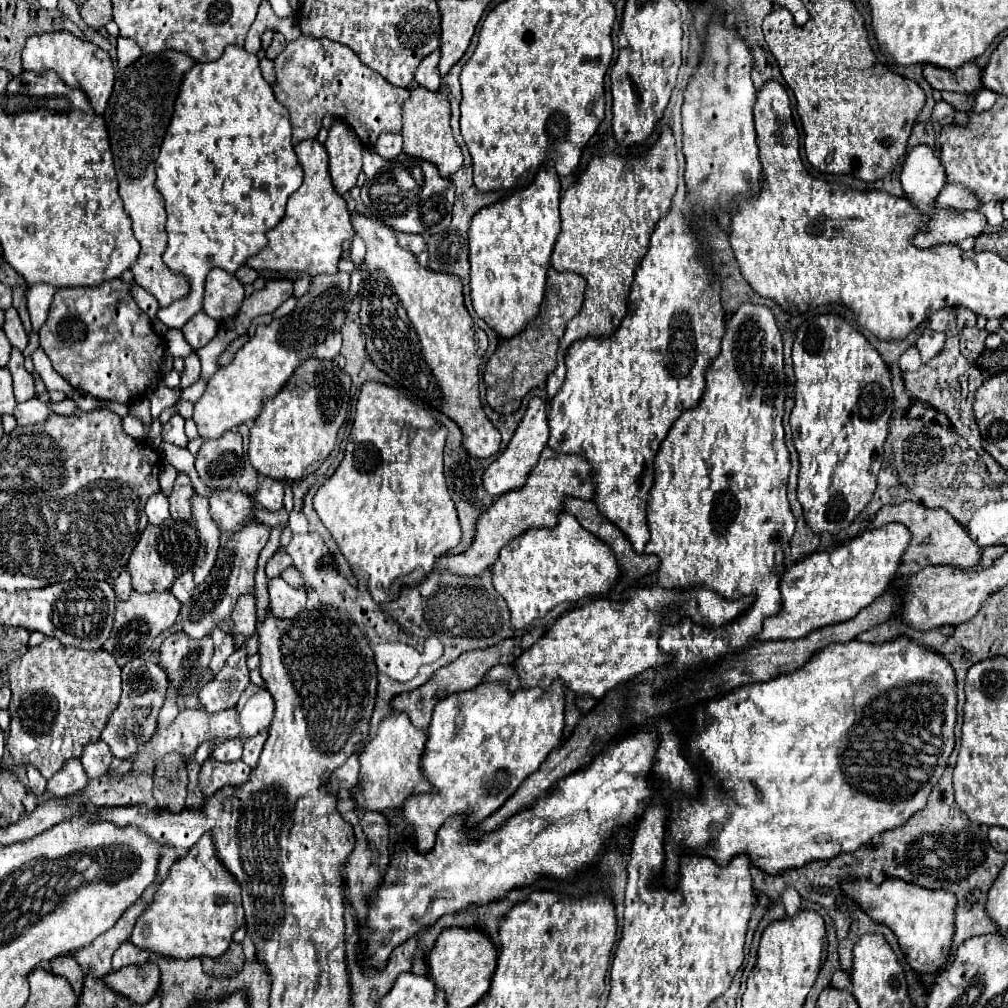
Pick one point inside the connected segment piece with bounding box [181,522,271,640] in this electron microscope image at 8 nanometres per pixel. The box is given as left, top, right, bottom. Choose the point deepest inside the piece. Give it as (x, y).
(233, 575)

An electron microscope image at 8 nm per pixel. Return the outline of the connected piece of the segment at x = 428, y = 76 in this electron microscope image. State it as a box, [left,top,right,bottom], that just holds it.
[415,50,441,92]

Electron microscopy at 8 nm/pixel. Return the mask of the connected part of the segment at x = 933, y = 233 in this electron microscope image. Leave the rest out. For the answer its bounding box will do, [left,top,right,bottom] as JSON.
[915,208,987,248]

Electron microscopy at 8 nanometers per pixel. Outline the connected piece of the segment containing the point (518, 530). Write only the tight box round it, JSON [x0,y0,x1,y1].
[435,448,593,578]

